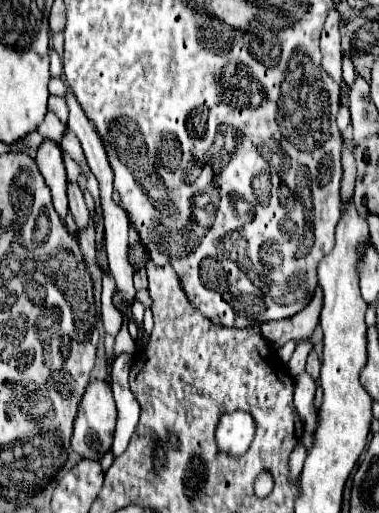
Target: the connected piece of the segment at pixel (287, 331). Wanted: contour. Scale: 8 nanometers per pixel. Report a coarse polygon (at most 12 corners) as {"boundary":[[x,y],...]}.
{"boundary":[[316,288],[308,306],[286,320],[262,322],[274,350],[288,340],[308,340],[322,310]]}

